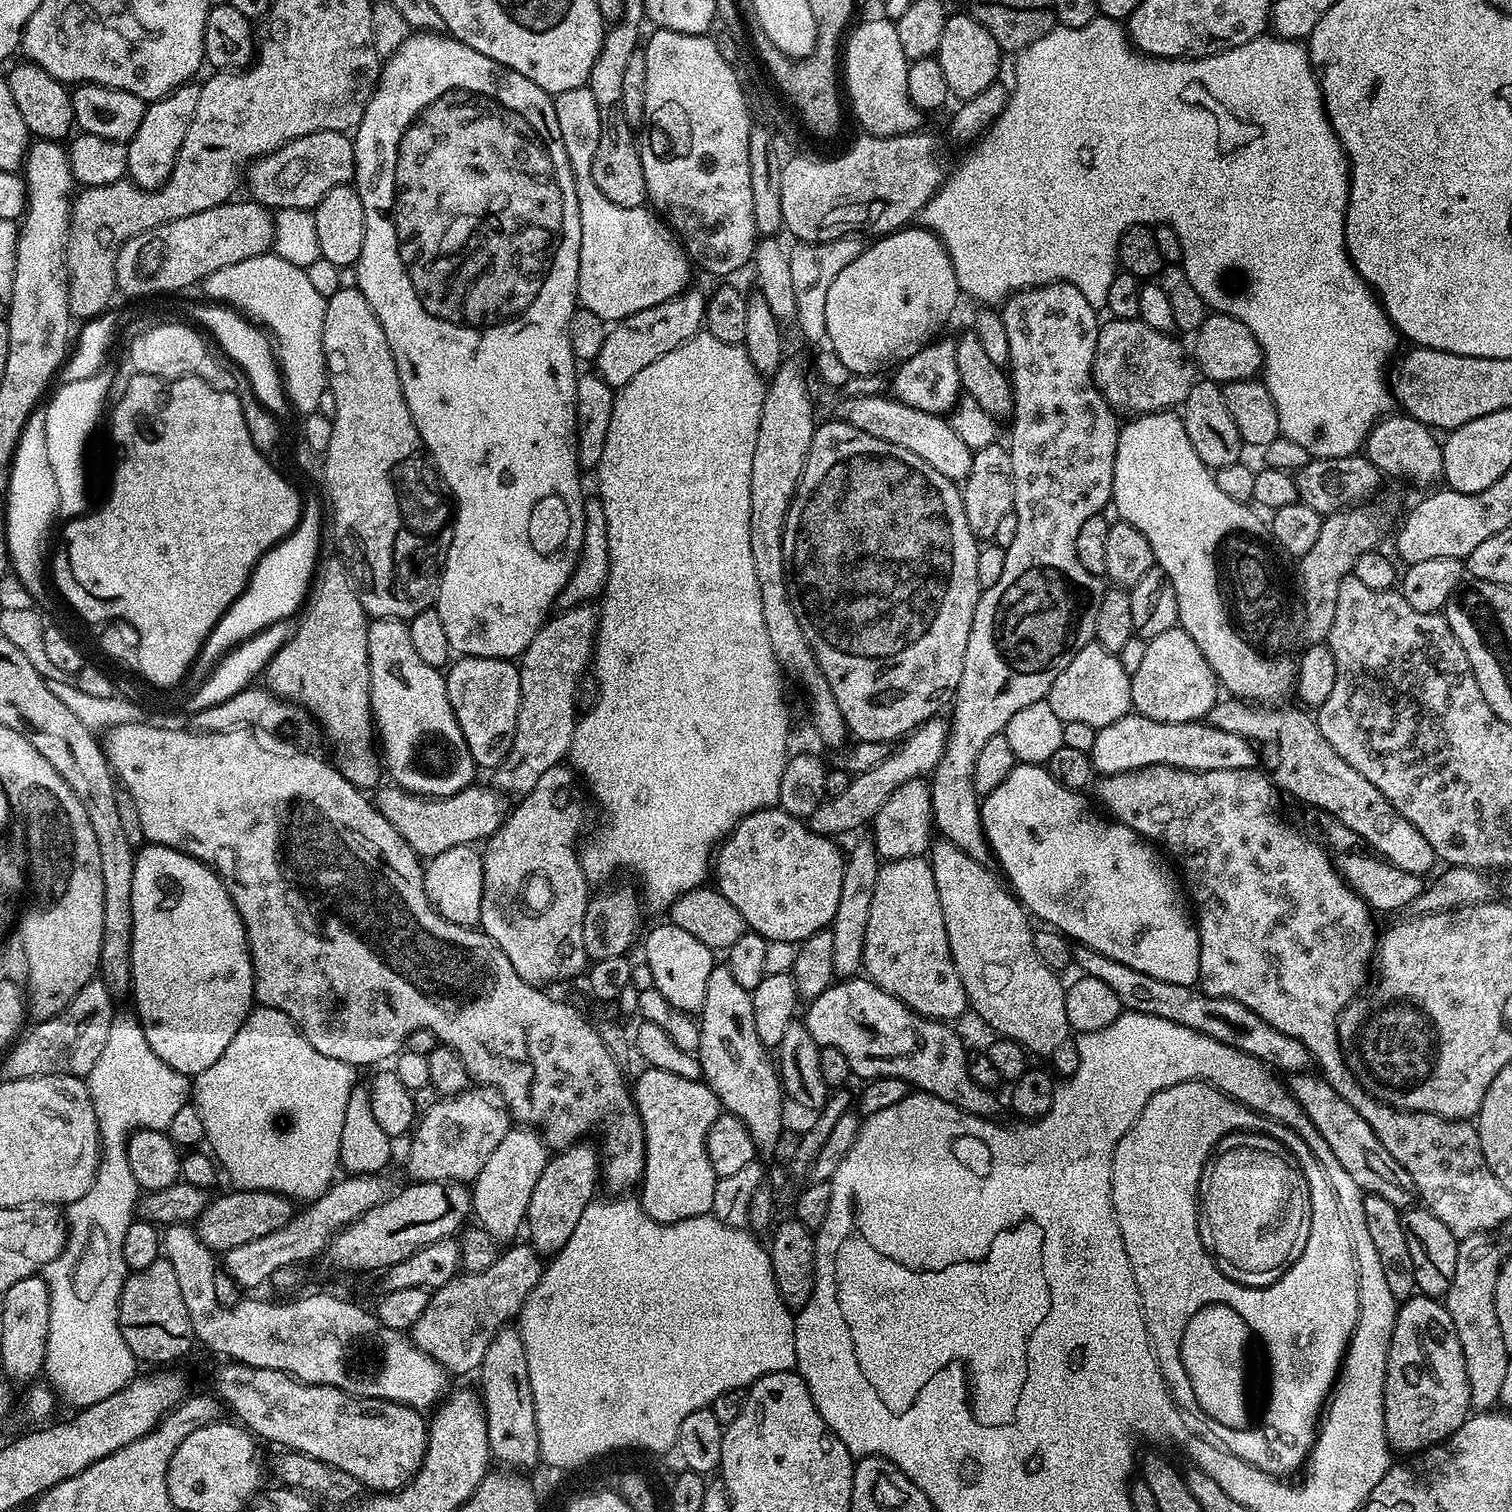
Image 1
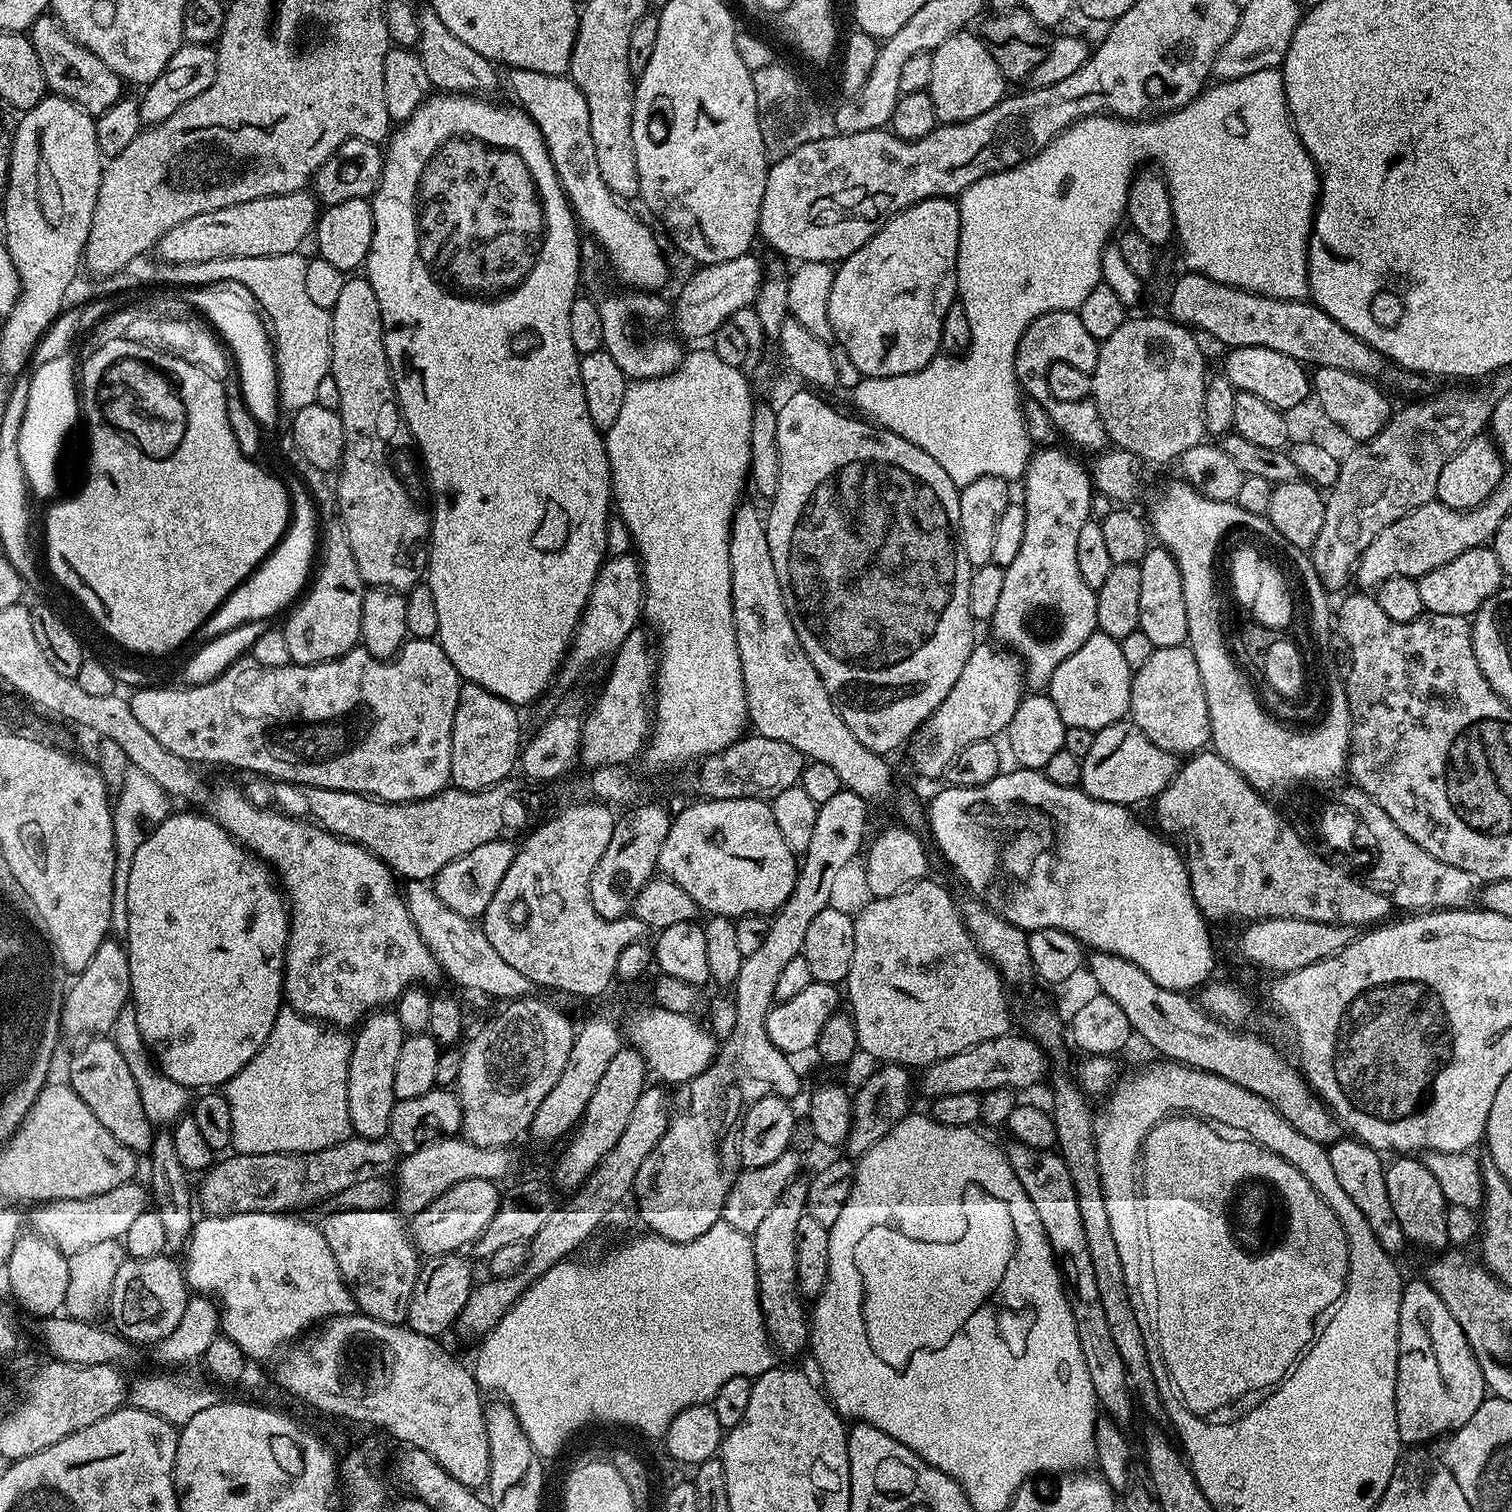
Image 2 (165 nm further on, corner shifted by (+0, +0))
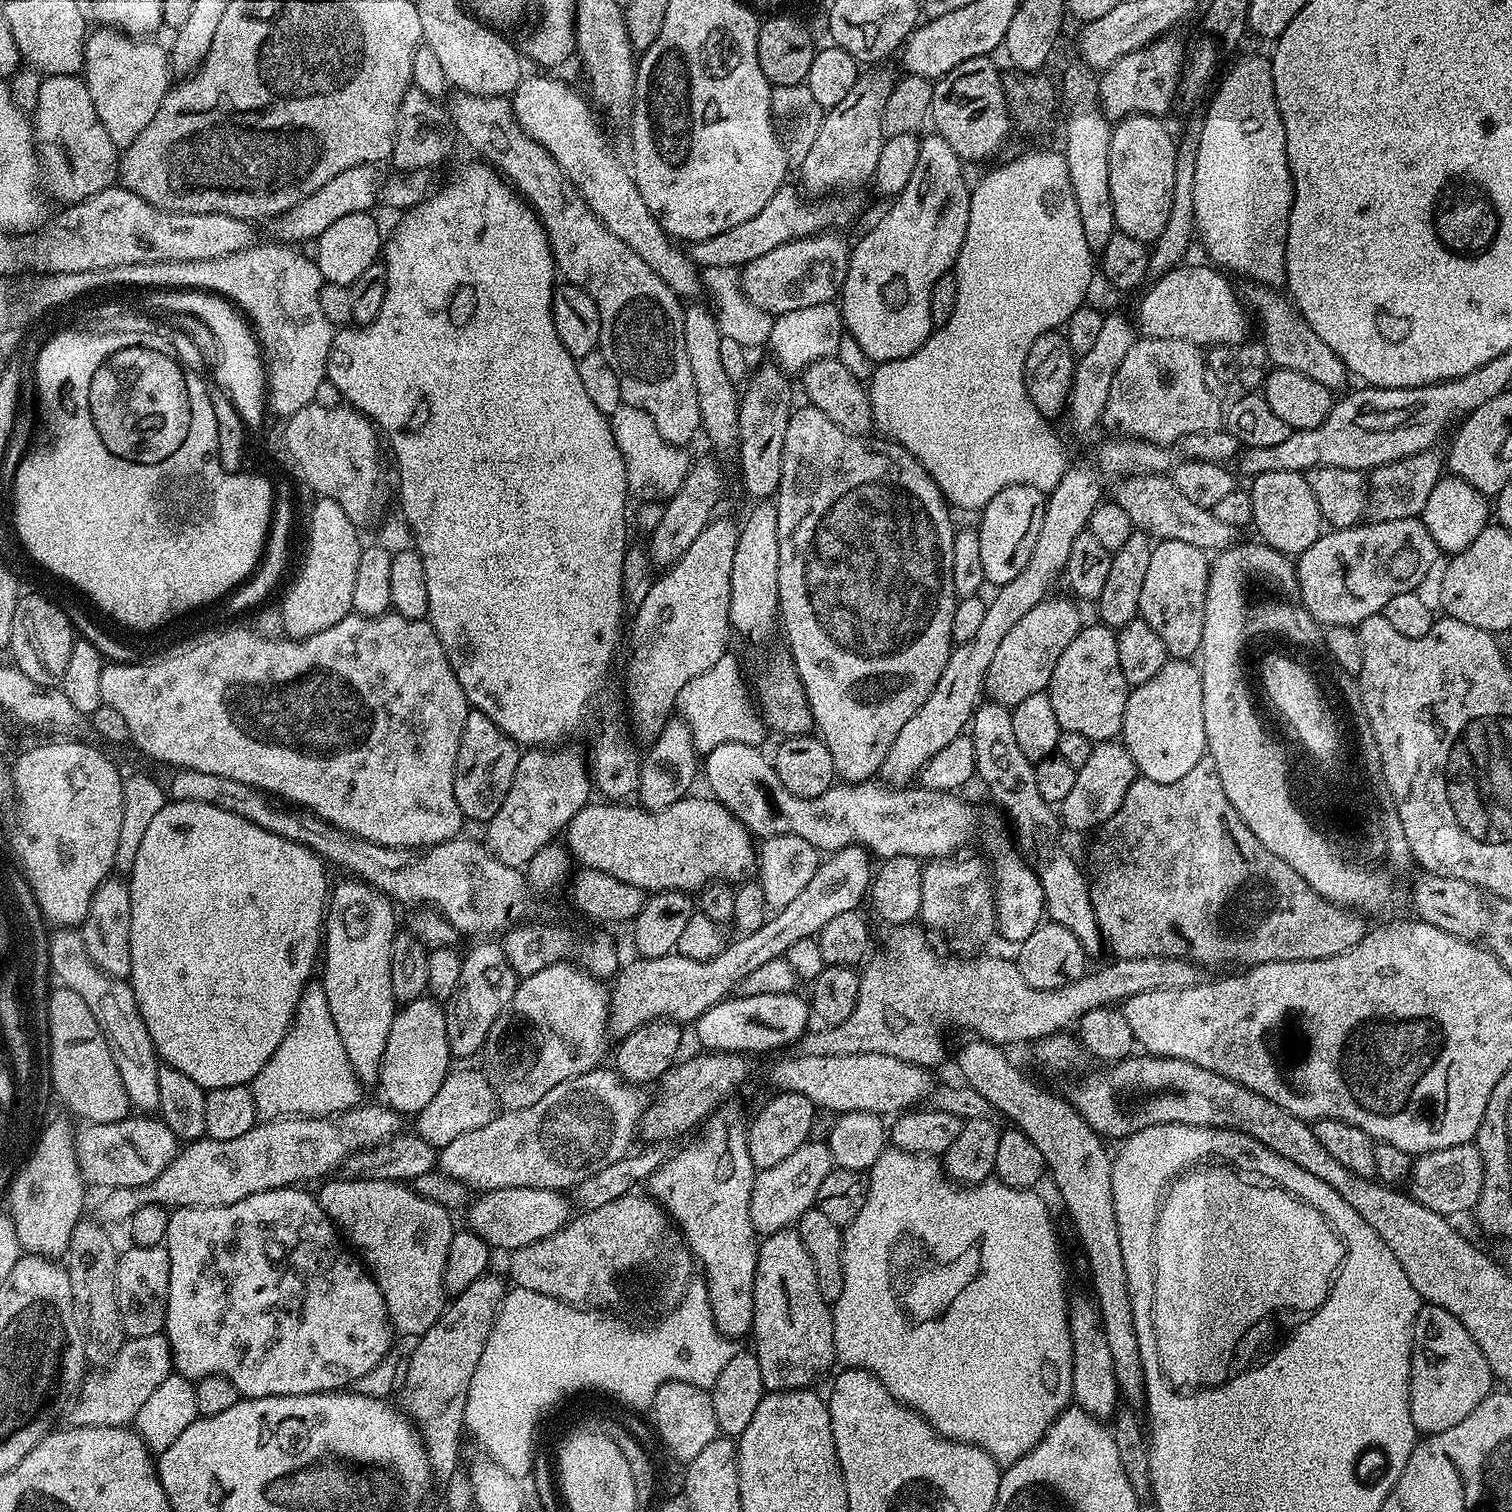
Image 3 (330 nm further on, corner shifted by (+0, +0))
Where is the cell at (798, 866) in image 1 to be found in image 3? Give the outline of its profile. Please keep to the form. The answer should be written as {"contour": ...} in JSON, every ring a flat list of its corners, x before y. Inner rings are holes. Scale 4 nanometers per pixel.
{"contour":[[689,794,657,812,631,808,628,802,590,802,570,818,562,833,563,843,577,865,614,874,614,878,643,888,648,894,692,894,713,882,753,879,758,848,752,833,719,800,696,795]]}

